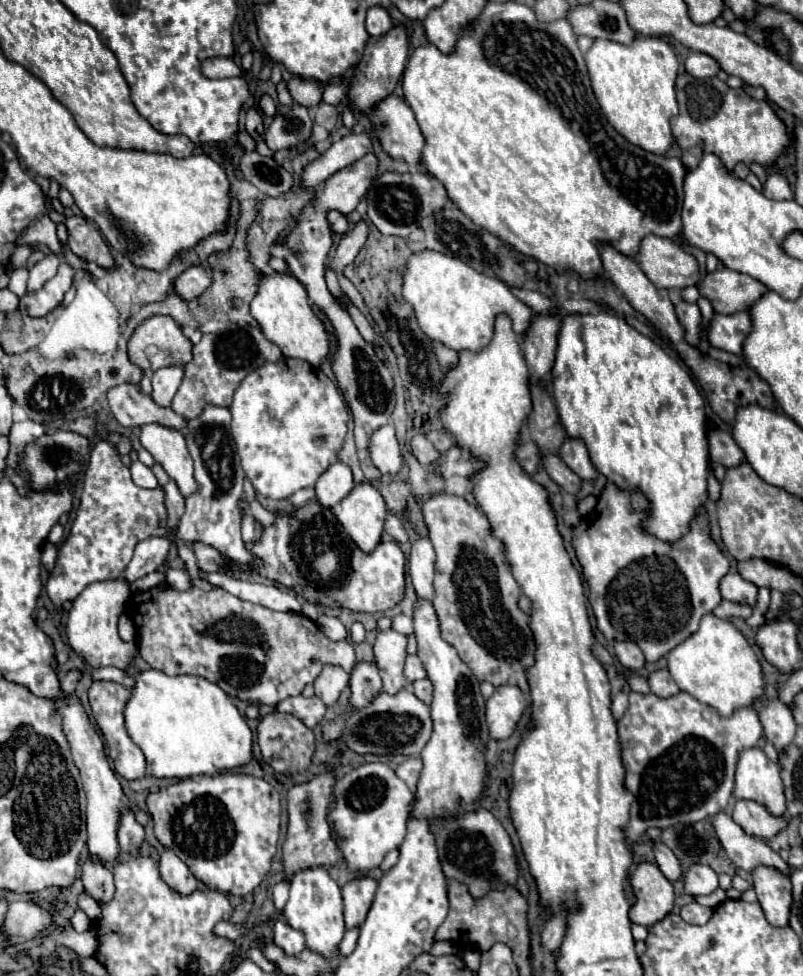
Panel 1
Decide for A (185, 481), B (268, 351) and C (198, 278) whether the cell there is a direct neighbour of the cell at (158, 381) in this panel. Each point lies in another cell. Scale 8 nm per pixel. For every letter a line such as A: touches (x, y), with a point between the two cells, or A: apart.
A: apart
B: touches (178, 388)
C: apart

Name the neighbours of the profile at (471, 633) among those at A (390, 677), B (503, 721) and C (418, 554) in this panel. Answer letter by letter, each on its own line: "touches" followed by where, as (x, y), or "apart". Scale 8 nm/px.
A: apart
B: touches (513, 685)
C: touches (435, 567)

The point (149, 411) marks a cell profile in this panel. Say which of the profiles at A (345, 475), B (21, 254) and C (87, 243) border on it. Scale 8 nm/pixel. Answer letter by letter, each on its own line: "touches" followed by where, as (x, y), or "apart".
A: apart
B: apart
C: apart

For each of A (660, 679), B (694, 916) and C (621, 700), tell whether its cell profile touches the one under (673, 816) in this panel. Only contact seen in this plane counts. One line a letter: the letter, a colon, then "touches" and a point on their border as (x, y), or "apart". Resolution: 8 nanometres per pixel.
A: touches (664, 697)
B: apart
C: touches (627, 708)

